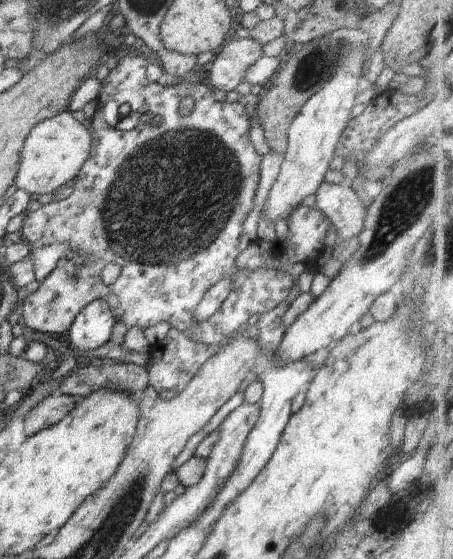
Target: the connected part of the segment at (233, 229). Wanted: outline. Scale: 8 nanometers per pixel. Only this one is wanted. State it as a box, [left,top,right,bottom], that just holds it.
[17,56,293,345]

